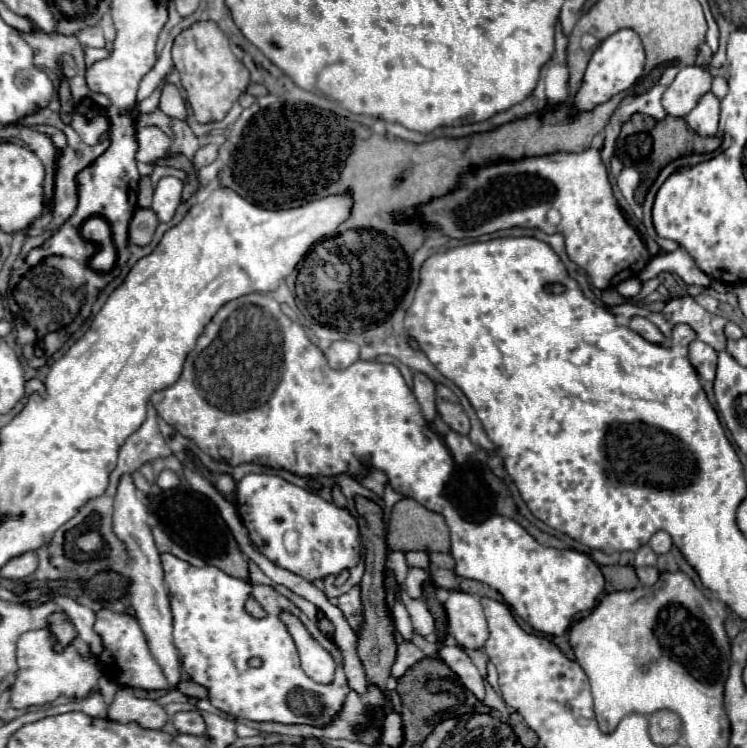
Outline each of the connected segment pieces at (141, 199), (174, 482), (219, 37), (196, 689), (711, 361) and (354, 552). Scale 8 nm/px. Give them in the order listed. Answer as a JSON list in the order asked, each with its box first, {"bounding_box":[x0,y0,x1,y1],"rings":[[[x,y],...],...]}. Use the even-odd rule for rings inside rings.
[{"bounding_box":[137,176,153,208],"rings":[[[143,176],[139,180],[139,194],[137,194],[137,202],[141,208],[149,208],[151,206],[151,198],[153,198],[153,186],[149,176]]]},{"bounding_box":[157,470,179,490],"rings":[[[163,470],[161,476],[159,476],[159,480],[157,480],[157,486],[161,490],[171,490],[171,488],[179,486],[179,478],[171,470]]]},{"bounding_box":[173,22,249,124],"rings":[[[197,22],[189,30],[183,30],[173,44],[173,62],[181,74],[181,82],[187,94],[187,102],[199,124],[219,122],[245,92],[249,84],[249,70],[237,62],[235,54],[229,50],[225,34],[215,22]]]},{"bounding_box":[179,682,207,698],"rings":[[[181,682],[179,684],[179,690],[185,694],[185,696],[191,696],[191,698],[207,698],[207,690],[203,688],[203,686],[199,686],[199,684],[195,684],[195,682]]]},{"bounding_box":[689,340,717,380],"rings":[[[701,340],[691,342],[689,346],[689,360],[695,366],[697,374],[701,380],[715,380],[715,370],[717,370],[717,352],[707,346]]]},{"bounding_box":[237,474,361,582],"rings":[[[247,474],[241,482],[237,482],[237,510],[239,516],[249,532],[251,542],[257,546],[257,550],[269,558],[275,566],[285,568],[309,582],[317,578],[325,578],[329,574],[339,574],[345,568],[353,568],[361,558],[361,544],[359,544],[359,528],[357,520],[343,508],[337,508],[335,504],[323,500],[321,496],[303,492],[303,488],[285,482],[283,478],[275,474]],[[295,530],[299,536],[299,544],[295,552],[289,552],[285,546],[285,534]]]}]

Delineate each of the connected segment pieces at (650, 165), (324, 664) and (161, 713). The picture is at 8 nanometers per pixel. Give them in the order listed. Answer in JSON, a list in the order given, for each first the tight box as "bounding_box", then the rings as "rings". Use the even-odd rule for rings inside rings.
[{"bounding_box":[621,114,721,204],"rings":[[[635,114],[627,124],[623,124],[621,128],[621,138],[629,138],[631,134],[639,134],[645,132],[653,138],[653,150],[651,154],[641,162],[641,174],[643,174],[643,186],[637,190],[637,200],[639,204],[643,202],[649,186],[655,182],[655,178],[659,176],[659,172],[673,160],[677,160],[679,156],[689,156],[689,154],[709,154],[713,150],[717,150],[721,146],[721,138],[719,136],[699,136],[695,130],[691,130],[687,126],[687,122],[683,118],[673,118],[673,116],[665,116],[661,122],[653,122],[651,118],[645,118],[641,114]]]},{"bounding_box":[281,614,335,684],"rings":[[[283,614],[281,620],[287,624],[289,634],[293,636],[297,650],[299,650],[299,660],[301,660],[301,668],[303,672],[319,682],[319,684],[329,684],[333,680],[335,674],[335,660],[331,658],[331,654],[319,646],[319,642],[315,642],[311,638],[311,634],[305,630],[305,626],[301,624],[301,620],[297,620],[293,614]]]},{"bounding_box":[107,688,167,728],"rings":[[[119,688],[107,716],[115,722],[137,722],[145,728],[163,728],[167,712],[155,700],[141,700],[133,696],[131,688]]]}]

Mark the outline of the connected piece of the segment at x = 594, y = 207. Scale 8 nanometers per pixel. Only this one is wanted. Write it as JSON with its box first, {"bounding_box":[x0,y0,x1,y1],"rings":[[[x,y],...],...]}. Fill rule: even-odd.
{"bounding_box":[407,150,649,290],"rings":[[[585,150],[581,154],[555,152],[547,156],[527,156],[521,160],[503,160],[499,164],[487,164],[475,168],[463,176],[459,176],[457,186],[441,198],[433,198],[427,204],[415,208],[415,214],[407,218],[407,222],[419,222],[423,230],[435,230],[443,236],[463,240],[463,238],[479,238],[483,234],[493,234],[495,230],[505,228],[537,228],[545,234],[559,232],[565,238],[565,250],[571,262],[587,272],[593,286],[599,290],[607,290],[617,286],[623,280],[635,278],[649,262],[649,252],[639,238],[639,234],[625,222],[617,200],[613,198],[611,184],[607,180],[607,170],[601,162],[599,150]],[[549,210],[557,210],[561,214],[559,224],[551,224],[547,220]]]}

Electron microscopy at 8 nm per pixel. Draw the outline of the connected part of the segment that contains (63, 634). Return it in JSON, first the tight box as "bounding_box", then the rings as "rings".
{"bounding_box":[47,612,77,652],"rings":[[[65,612],[51,614],[47,618],[47,628],[51,630],[51,634],[55,638],[55,644],[53,644],[55,652],[63,652],[77,638],[77,630]]]}

